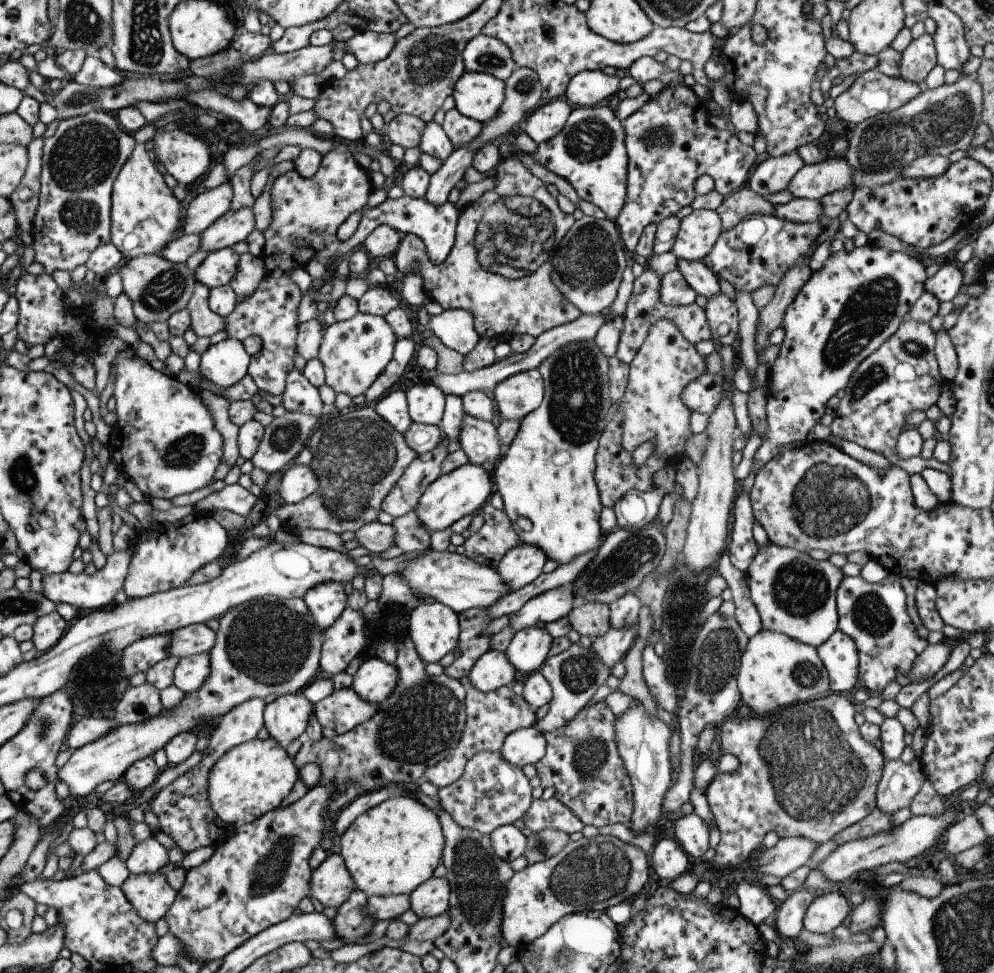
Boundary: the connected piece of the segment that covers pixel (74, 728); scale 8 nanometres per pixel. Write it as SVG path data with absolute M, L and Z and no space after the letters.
M81 717L67 731L65 744L74 751L84 744L93 742L116 726L114 720L95 717Z

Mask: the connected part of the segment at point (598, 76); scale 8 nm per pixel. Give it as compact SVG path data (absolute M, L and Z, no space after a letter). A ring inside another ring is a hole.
M581 71L567 83L564 99L580 107L599 104L607 96L619 94L619 77L605 75L601 71Z

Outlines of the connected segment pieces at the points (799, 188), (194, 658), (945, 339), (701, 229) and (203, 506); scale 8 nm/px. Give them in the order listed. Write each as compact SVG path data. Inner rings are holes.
M844 156L827 157L813 164L804 164L785 189L796 199L819 200L833 191L853 186L852 172Z
M207 653L183 657L177 661L173 669L172 684L187 694L197 690L208 674L209 657Z
M935 315L927 324L935 335L933 352L938 366L938 373L941 380L949 382L955 374L957 359L948 334L941 328L942 319L940 316Z
M694 209L680 220L671 254L676 259L701 261L721 231L720 218L714 210Z
M234 483L225 485L218 492L214 492L197 502L198 510L210 513L217 509L225 509L229 512L245 516L253 508L256 497L248 489Z

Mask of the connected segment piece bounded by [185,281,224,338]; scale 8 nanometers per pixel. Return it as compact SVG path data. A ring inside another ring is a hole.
M196 281L191 298L187 301L186 311L189 313L190 325L197 337L211 336L224 327L223 319L209 310L207 297L209 289Z

